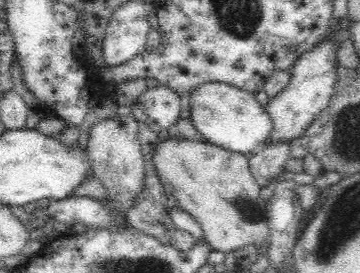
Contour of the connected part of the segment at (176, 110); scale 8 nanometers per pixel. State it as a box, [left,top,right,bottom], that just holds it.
[131,85,183,133]

